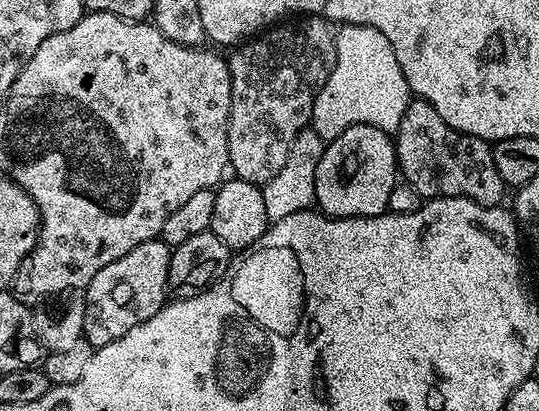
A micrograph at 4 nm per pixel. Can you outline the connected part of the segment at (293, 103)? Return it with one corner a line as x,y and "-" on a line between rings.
299,16
272,25
230,51
227,160
234,177
262,187
285,168
289,148
295,137
310,127
315,98
333,72
335,31
325,18

